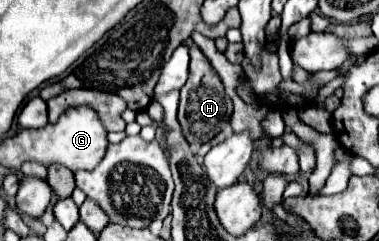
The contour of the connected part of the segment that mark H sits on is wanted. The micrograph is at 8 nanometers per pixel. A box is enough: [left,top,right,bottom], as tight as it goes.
[178,44,232,146]

